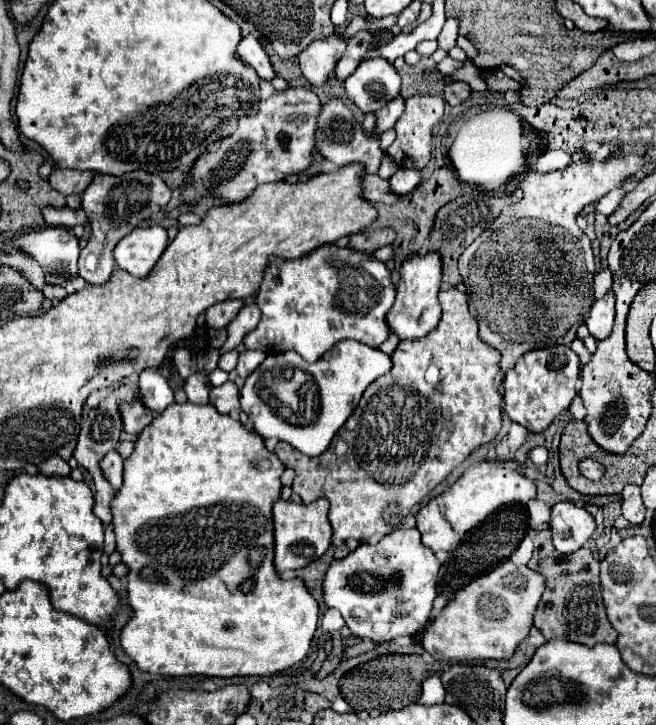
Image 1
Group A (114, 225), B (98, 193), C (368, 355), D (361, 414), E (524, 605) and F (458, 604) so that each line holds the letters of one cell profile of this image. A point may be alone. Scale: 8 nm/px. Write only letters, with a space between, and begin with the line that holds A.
A B
C
D
E F

